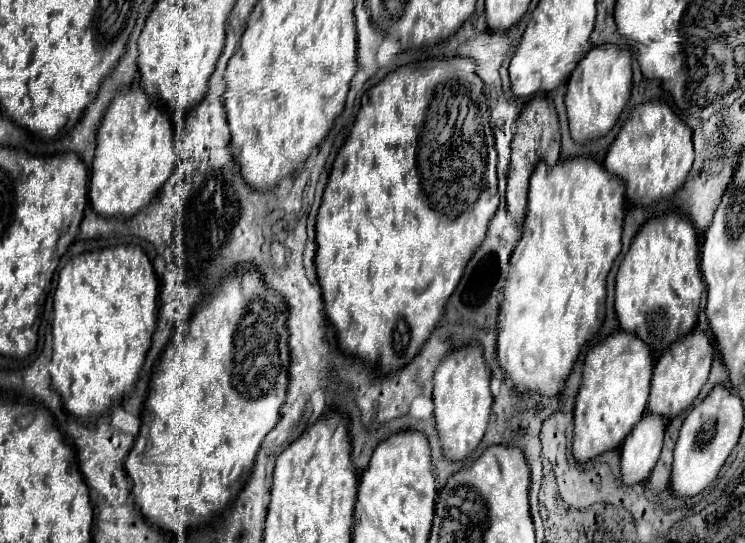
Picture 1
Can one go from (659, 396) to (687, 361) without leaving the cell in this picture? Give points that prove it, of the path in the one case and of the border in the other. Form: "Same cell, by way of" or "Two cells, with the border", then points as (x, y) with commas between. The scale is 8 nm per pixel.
Same cell, by way of (671, 374)

